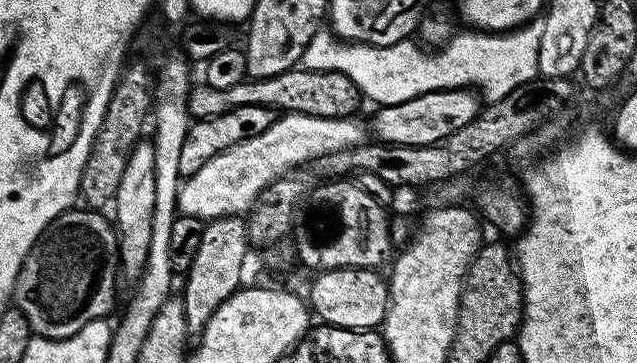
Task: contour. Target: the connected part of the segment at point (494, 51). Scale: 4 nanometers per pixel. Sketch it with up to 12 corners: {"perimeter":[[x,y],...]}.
{"perimeter":[[319,28],[304,69],[376,105],[476,88],[490,104],[538,79],[540,30],[463,30],[433,56]]}

